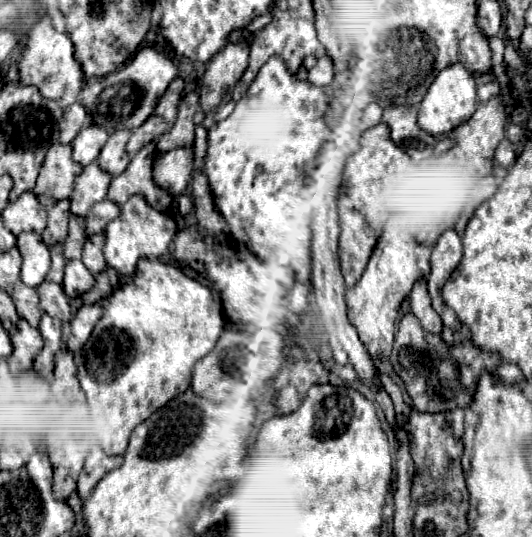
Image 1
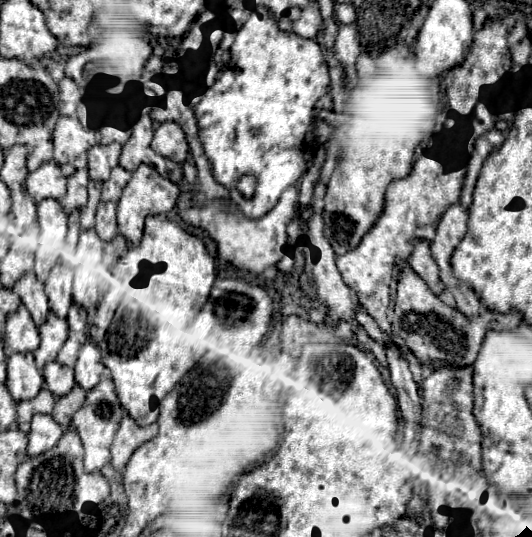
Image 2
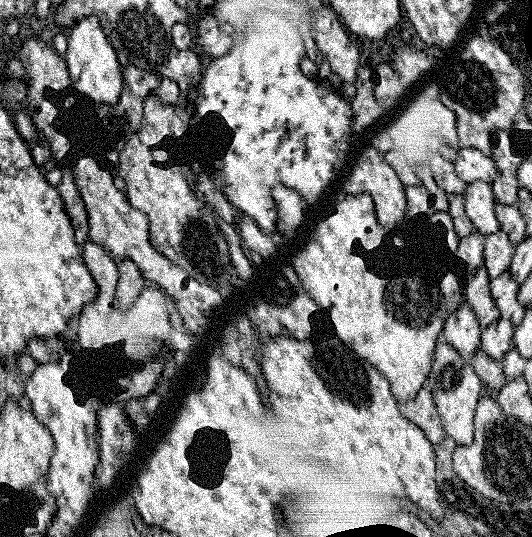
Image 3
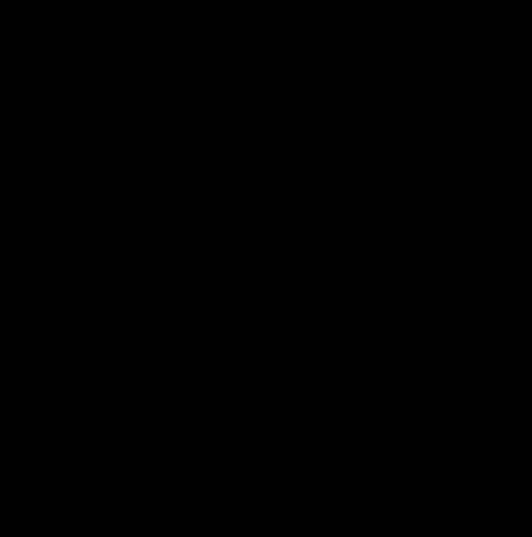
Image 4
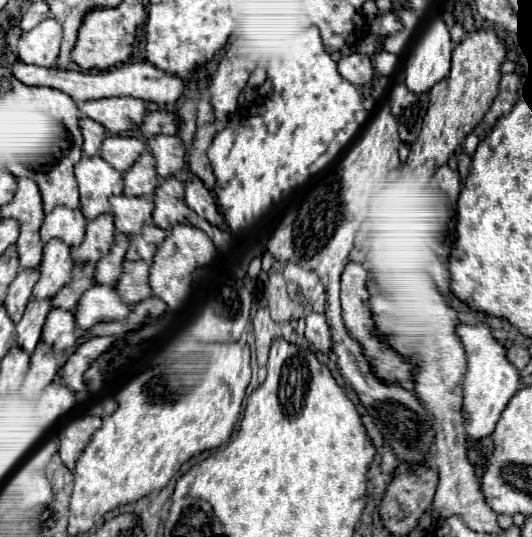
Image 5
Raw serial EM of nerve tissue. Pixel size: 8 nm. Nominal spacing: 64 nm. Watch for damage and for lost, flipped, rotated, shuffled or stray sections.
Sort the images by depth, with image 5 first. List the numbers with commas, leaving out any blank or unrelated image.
5, 3, 2, 1

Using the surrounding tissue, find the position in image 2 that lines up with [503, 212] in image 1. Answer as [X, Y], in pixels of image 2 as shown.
[511, 174]

